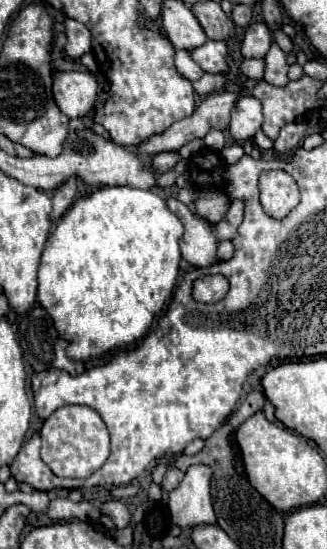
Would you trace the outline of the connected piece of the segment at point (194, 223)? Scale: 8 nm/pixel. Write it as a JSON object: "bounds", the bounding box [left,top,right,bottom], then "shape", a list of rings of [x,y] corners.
{"bounds":[167,197,243,267],"shape":[[[169,197],[167,199],[167,205],[179,217],[179,221],[185,227],[185,233],[183,233],[179,245],[181,245],[183,259],[189,261],[193,267],[209,267],[209,265],[213,265],[215,263],[215,251],[217,251],[219,243],[221,241],[227,241],[227,239],[233,239],[235,233],[237,233],[237,227],[241,225],[241,219],[243,219],[243,201],[239,201],[239,199],[233,199],[231,201],[231,207],[229,207],[227,215],[219,223],[209,223],[207,219],[195,215],[187,205],[183,205],[175,197]]]}

